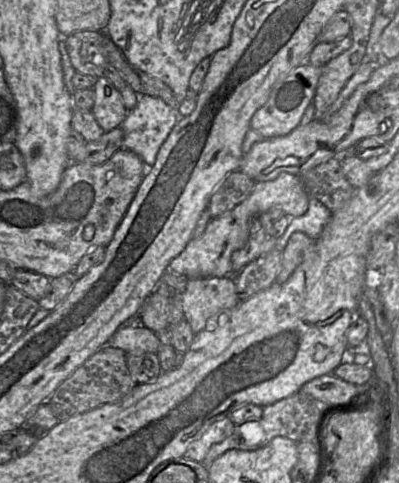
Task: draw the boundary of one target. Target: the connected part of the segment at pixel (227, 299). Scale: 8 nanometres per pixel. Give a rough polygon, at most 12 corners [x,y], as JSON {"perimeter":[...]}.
{"perimeter":[[232,276],[189,278],[183,319],[194,334],[241,300]]}

